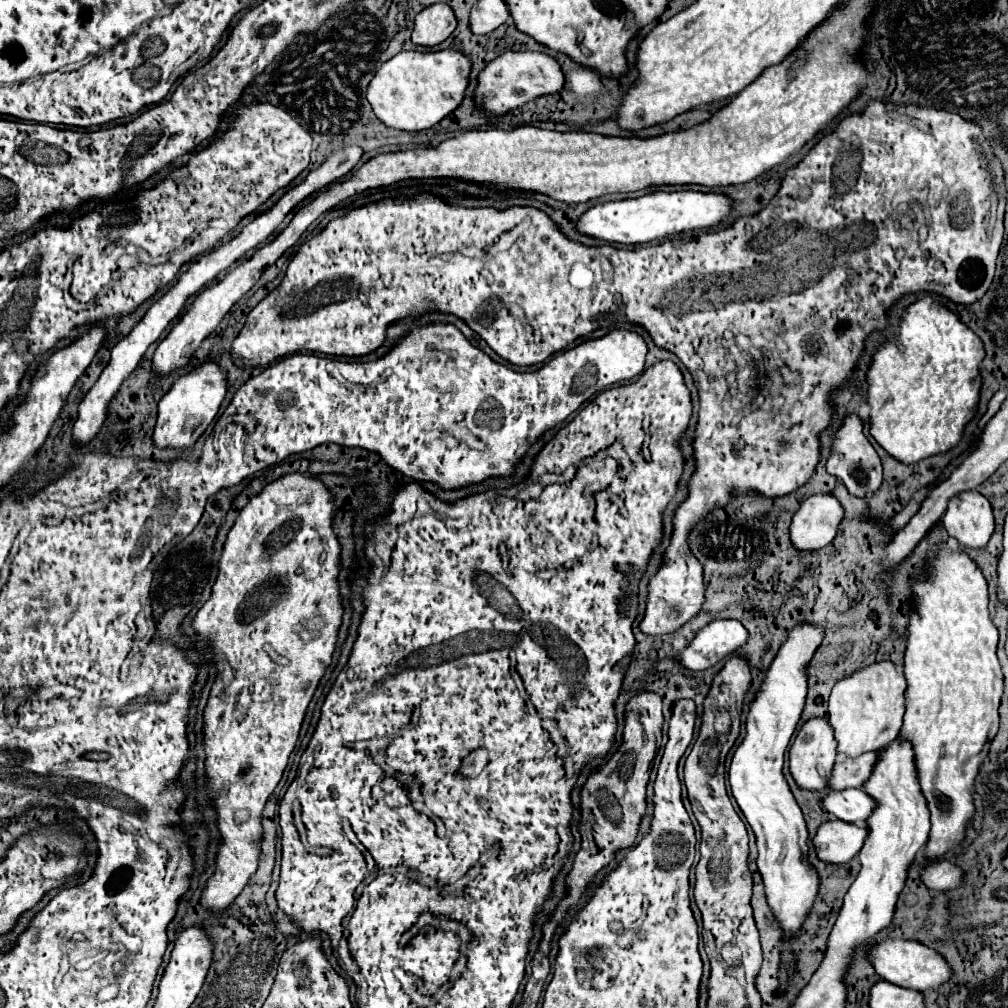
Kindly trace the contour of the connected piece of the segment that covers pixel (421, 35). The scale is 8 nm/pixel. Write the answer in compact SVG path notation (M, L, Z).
M432 4L424 8L414 20L412 42L416 46L436 46L444 42L456 28L456 16L446 4Z

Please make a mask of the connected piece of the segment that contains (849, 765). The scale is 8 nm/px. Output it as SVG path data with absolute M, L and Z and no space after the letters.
M878 752L864 754L858 758L844 758L836 760L832 768L832 776L828 780L828 786L832 790L846 790L846 788L862 788L862 784L868 780L872 772L872 764L876 760Z

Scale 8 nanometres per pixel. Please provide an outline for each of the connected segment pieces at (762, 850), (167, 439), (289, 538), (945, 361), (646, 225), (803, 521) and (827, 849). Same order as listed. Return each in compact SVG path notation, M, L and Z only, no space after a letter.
M802 622L788 632L788 640L782 642L778 654L766 670L762 686L756 690L746 716L746 736L734 752L730 764L730 786L732 794L744 812L748 824L756 834L758 844L758 870L766 886L768 904L780 920L780 926L794 936L808 916L808 908L818 892L816 870L806 862L804 850L808 850L808 830L802 810L790 792L784 778L784 754L790 738L800 720L806 688L808 688L808 666L816 648L824 640L824 628Z
M204 362L192 372L180 376L158 404L158 422L154 428L154 446L158 448L192 448L206 426L218 414L226 396L226 372L216 362Z
M288 472L282 478L270 482L268 486L264 486L264 490L260 494L256 494L254 498L250 498L250 502L242 508L242 512L236 518L236 524L232 526L232 530L228 532L226 544L224 544L224 552L220 558L220 572L218 572L218 580L212 588L212 596L210 600L204 604L204 608L198 610L192 628L198 634L204 636L212 636L214 638L228 638L228 652L226 660L228 660L228 676L218 678L218 682L214 684L212 692L210 692L210 700L208 706L204 710L204 720L206 720L206 728L204 728L204 750L206 750L206 774L208 774L208 790L212 794L216 794L216 810L218 810L218 828L222 832L222 846L216 858L216 874L208 880L208 886L202 894L202 904L210 910L214 910L216 914L222 914L236 898L238 892L242 892L242 888L248 884L250 876L256 872L258 866L258 854L260 854L260 836L262 836L262 824L260 824L260 816L264 810L264 804L268 800L268 796L274 792L274 788L278 786L282 772L288 764L288 758L296 746L298 734L300 734L300 726L302 720L306 716L308 704L326 672L326 668L332 662L332 654L336 648L336 640L338 640L338 628L342 624L342 596L340 596L340 588L338 588L338 574L340 574L340 542L336 538L336 532L332 528L336 516L336 506L334 506L334 496L330 494L330 490L318 480L312 478L308 474L302 472Z
M924 296L902 312L900 330L894 340L882 342L866 370L868 406L870 406L870 434L896 460L904 464L920 462L928 456L940 454L956 446L962 438L966 422L976 414L980 374L978 364L984 358L984 348L976 334L958 320L948 308L940 306L932 296Z
M692 190L682 192L650 192L640 198L626 198L626 200L610 200L592 206L586 210L578 222L576 230L584 236L598 238L604 242L618 242L618 244L646 244L656 238L672 236L684 230L696 228L710 228L722 222L730 212L732 200L724 194L702 194Z
M832 494L806 498L790 522L790 542L800 552L812 552L832 542L844 516L840 502Z
M842 820L824 822L812 840L816 856L828 864L842 864L844 860L852 860L860 852L866 834L866 828Z

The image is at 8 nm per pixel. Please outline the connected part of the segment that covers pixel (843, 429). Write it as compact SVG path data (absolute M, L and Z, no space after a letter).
M854 412L846 414L842 418L842 424L838 426L838 430L832 432L832 444L830 444L830 456L826 460L826 472L832 476L838 476L844 482L844 486L848 488L848 492L858 498L870 496L880 486L880 480L882 480L880 458L878 458L876 450L872 448L872 444L868 442L868 438L862 434L862 422Z

